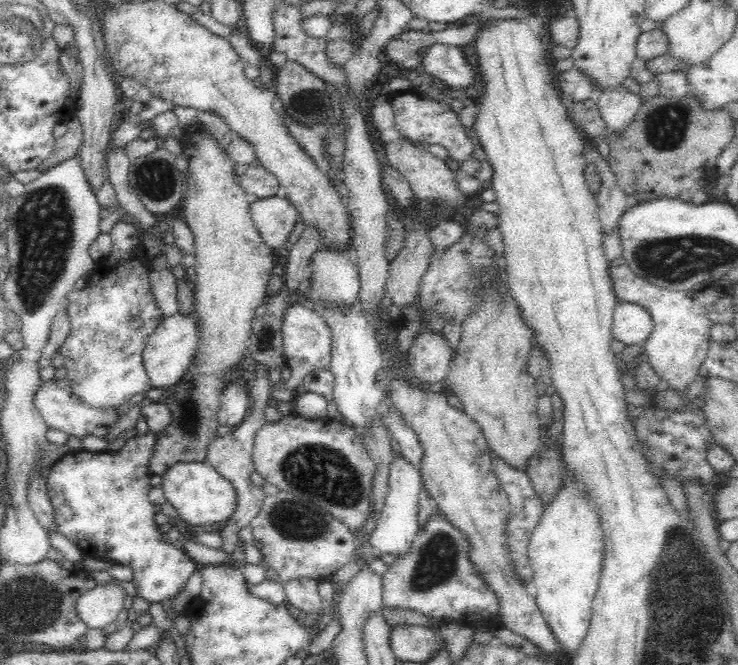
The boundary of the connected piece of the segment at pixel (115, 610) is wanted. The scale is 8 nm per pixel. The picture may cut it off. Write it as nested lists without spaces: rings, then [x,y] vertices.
[[[118,582],[97,585],[76,598],[76,615],[86,623],[87,629],[102,629],[117,623],[117,616],[124,608],[125,592]]]

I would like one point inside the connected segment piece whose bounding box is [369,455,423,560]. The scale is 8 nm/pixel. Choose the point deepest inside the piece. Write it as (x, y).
(394, 532)

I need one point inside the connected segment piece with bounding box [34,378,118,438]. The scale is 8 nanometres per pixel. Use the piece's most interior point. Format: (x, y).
(61, 409)

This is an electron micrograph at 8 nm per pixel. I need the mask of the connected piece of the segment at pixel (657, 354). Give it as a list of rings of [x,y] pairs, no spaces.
[[[622,257],[609,264],[609,275],[617,302],[636,303],[652,317],[652,332],[642,344],[652,371],[663,380],[663,387],[671,386],[670,389],[676,392],[686,392],[701,371],[708,344],[712,342],[708,333],[712,320],[706,315],[706,306],[721,297],[714,289],[713,281],[711,284],[706,283],[678,292],[664,290],[632,273],[626,263],[622,262]]]

